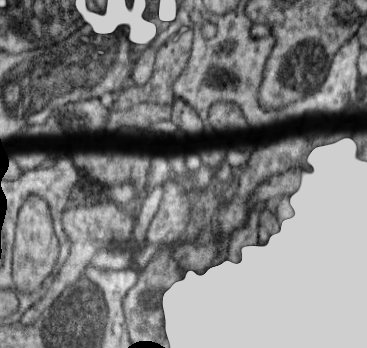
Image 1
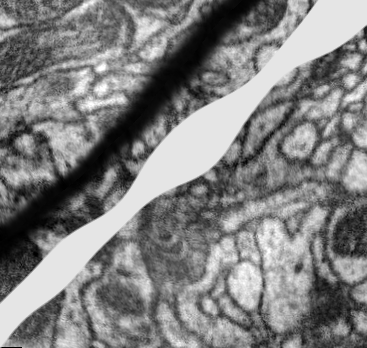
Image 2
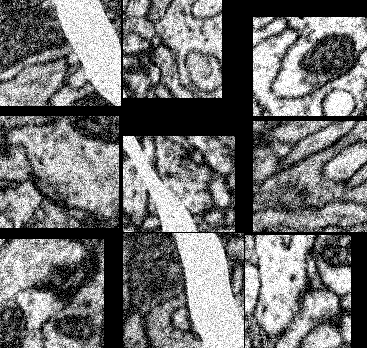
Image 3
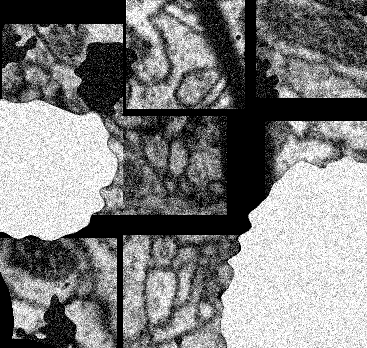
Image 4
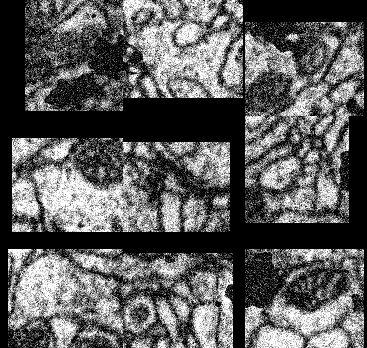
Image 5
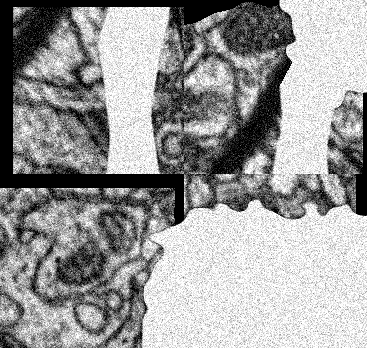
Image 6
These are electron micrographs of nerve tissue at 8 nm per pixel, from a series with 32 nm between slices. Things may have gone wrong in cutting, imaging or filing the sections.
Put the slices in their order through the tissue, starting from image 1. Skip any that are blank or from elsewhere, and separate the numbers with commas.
1, 2, 3, 4, 5, 6

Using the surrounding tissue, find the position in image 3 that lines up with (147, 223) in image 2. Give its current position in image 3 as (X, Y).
(144, 250)

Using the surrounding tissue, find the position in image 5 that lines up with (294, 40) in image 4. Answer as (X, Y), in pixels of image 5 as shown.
(76, 61)

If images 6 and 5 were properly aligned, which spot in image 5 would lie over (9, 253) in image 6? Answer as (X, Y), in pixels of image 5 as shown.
(202, 38)

